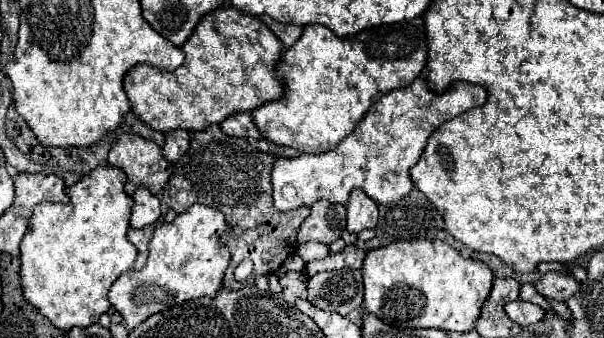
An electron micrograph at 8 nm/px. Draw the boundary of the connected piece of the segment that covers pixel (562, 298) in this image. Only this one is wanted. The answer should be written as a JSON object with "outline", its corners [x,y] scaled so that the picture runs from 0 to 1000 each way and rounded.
{"outline":[[[906,805],[886,834],[886,858],[892,870],[899,870],[902,882],[912,882],[922,893],[939,893],[945,882],[945,870],[955,870],[959,834],[952,834],[949,817]]]}

